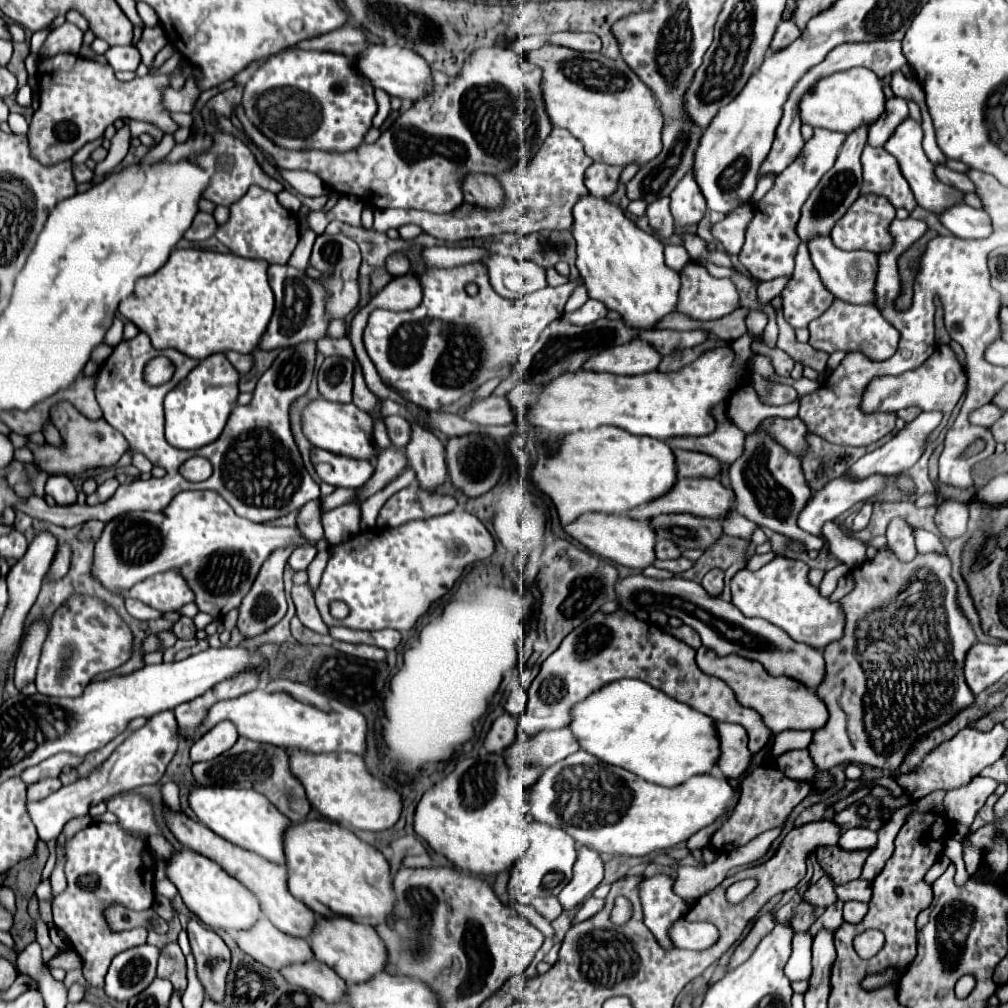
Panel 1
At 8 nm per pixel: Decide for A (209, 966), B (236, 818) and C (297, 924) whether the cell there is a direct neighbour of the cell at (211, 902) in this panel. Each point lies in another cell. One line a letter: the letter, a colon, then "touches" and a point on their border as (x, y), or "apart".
A: touches (207, 925)
B: apart
C: touches (230, 875)

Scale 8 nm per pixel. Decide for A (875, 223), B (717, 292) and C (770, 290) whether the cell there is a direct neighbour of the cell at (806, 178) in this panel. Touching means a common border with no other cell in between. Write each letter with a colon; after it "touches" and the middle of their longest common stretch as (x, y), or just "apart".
A: apart
B: apart
C: touches (776, 278)

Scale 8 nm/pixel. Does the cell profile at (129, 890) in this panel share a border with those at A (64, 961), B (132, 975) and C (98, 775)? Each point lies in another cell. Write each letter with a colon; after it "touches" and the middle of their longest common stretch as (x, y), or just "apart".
A: touches (78, 955)
B: touches (124, 950)
C: touches (119, 793)

